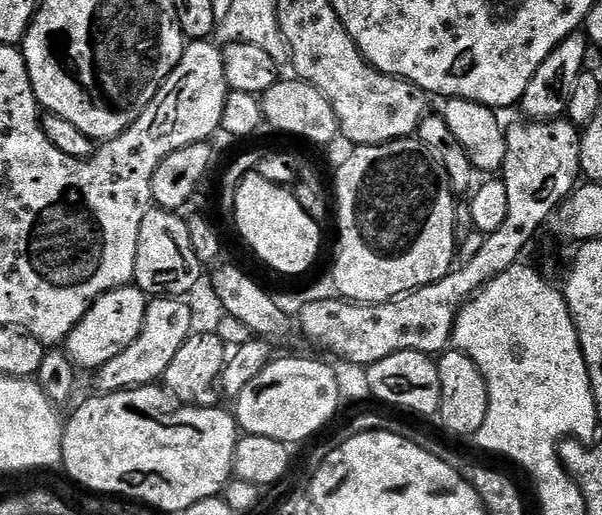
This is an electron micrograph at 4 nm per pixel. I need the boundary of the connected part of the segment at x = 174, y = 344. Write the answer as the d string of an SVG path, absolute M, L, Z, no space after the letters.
M150 297L147 312L139 336L115 360L107 360L96 371L98 391L114 394L120 390L133 390L137 386L152 386L164 379L171 359L183 348L183 344L193 333L193 310L184 297Z

